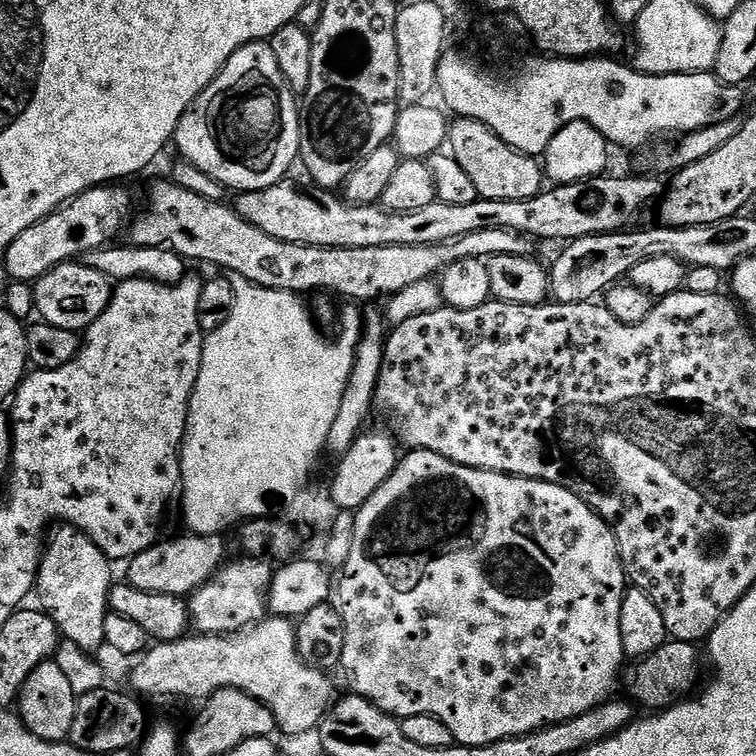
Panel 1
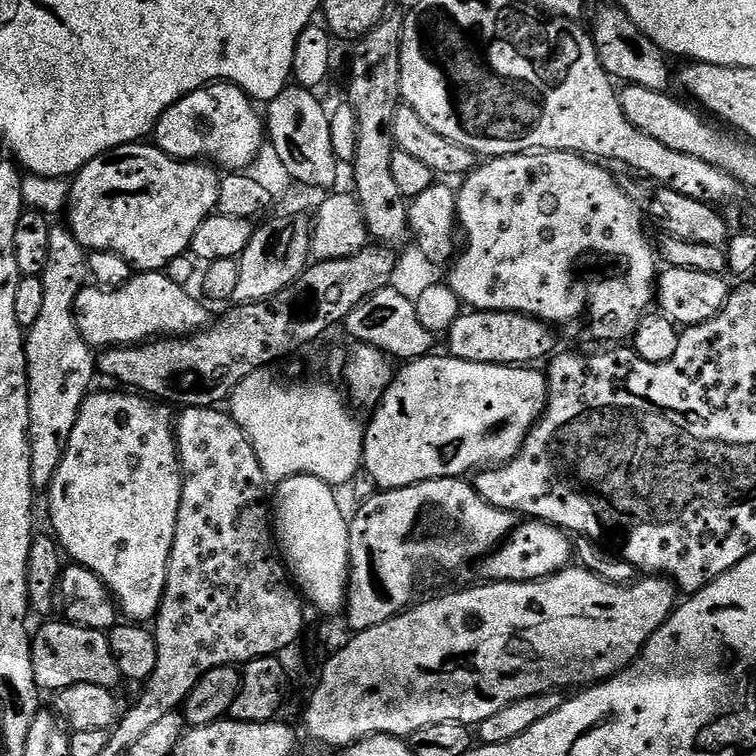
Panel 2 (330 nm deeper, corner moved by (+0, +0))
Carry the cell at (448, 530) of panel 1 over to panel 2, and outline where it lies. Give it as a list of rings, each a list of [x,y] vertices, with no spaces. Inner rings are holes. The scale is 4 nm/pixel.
[[[529,519],[527,522],[517,523],[507,539],[479,561],[478,567],[484,575],[481,577],[488,582],[526,582],[541,580],[562,571],[569,567],[573,556],[574,544],[569,533],[557,528],[555,524]]]

